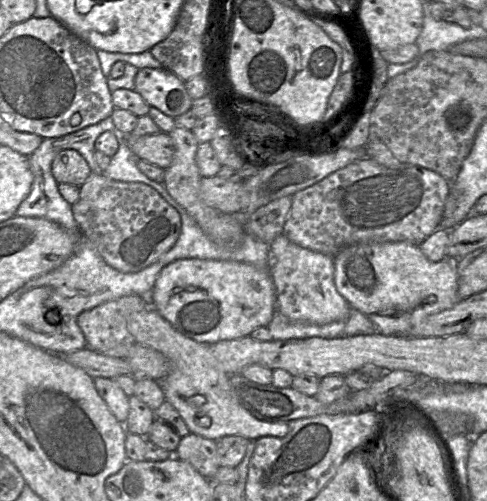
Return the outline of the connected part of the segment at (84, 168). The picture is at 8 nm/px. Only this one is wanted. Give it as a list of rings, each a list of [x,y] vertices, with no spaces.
[[[74,149],[60,151],[51,164],[52,175],[56,182],[83,185],[92,174],[85,158]]]

